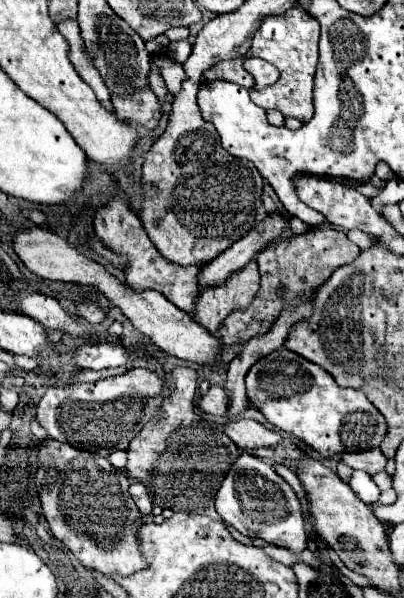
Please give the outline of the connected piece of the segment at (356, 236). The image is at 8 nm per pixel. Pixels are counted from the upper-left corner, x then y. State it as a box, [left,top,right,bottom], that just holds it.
[348,231,374,251]

